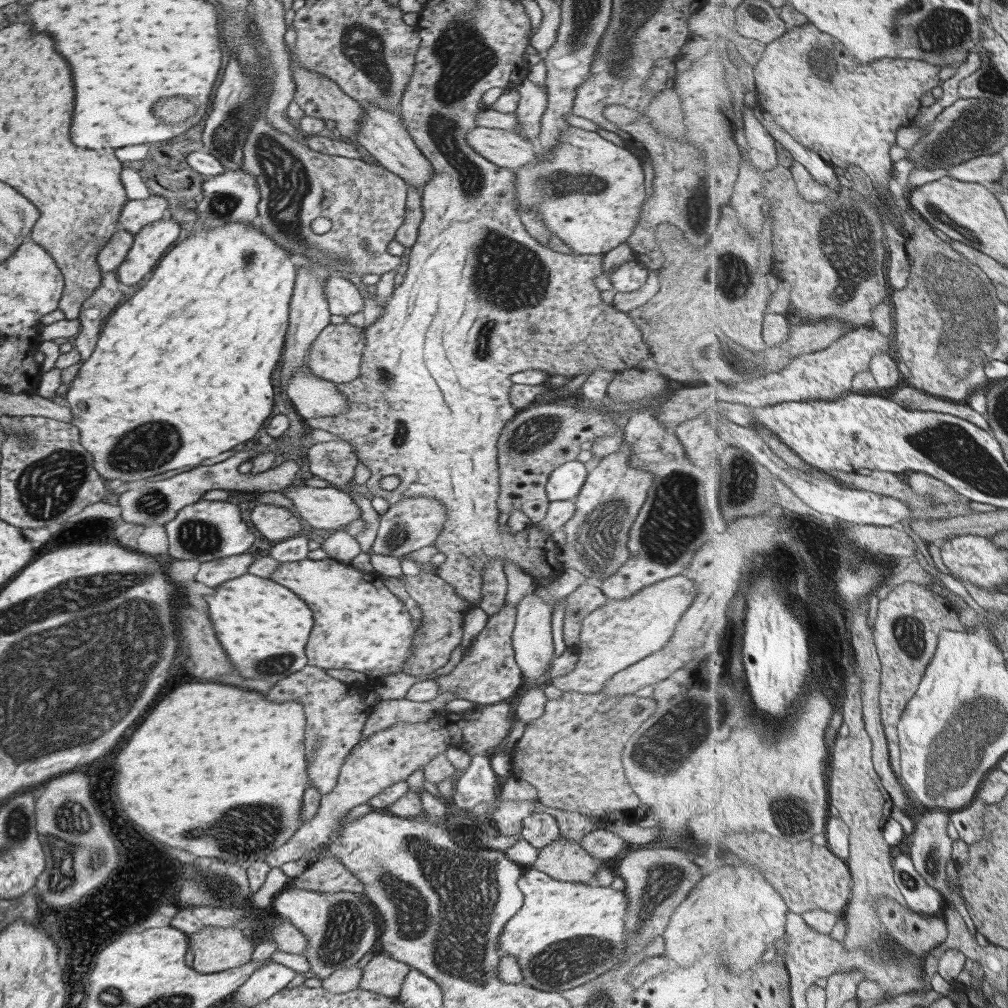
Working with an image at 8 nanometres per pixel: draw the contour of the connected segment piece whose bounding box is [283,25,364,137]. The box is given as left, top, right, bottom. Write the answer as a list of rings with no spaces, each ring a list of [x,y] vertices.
[[[288,26],[284,34],[284,41],[286,49],[290,50],[292,58],[291,72],[293,73],[293,80],[296,83],[296,93],[294,93],[294,101],[304,110],[306,116],[313,116],[314,118],[321,118],[323,120],[335,120],[336,128],[340,131],[342,136],[354,137],[358,131],[358,123],[364,115],[364,108],[360,102],[354,100],[352,97],[346,95],[338,84],[334,83],[330,78],[323,76],[323,74],[312,74],[311,70],[303,70],[300,59],[294,53],[297,31],[296,28]]]

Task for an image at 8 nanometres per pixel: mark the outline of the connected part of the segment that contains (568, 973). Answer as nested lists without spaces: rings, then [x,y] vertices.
[[[534,866],[523,868],[517,885],[523,892],[524,904],[502,928],[498,950],[518,959],[525,985],[542,992],[562,993],[599,978],[626,960],[623,944],[627,914],[625,891],[590,882],[556,880]]]

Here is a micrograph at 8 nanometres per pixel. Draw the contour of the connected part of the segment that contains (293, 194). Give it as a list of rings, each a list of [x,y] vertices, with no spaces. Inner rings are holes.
[[[260,113],[259,116],[254,118],[254,122],[250,124],[248,139],[243,147],[241,168],[244,169],[246,173],[250,173],[250,175],[254,176],[254,179],[256,179],[256,185],[258,185],[258,191],[260,191],[260,200],[257,205],[258,216],[253,220],[254,225],[260,227],[260,229],[262,229],[262,231],[264,231],[264,233],[270,238],[274,239],[280,247],[288,249],[290,254],[300,254],[304,257],[310,257],[310,259],[314,259],[314,261],[318,261],[318,263],[322,263],[326,265],[326,267],[334,269],[334,271],[338,272],[340,276],[343,276],[346,273],[358,273],[359,275],[376,274],[379,277],[385,272],[396,270],[396,268],[402,264],[402,258],[401,256],[391,255],[388,250],[390,242],[395,239],[395,234],[398,232],[398,228],[400,228],[400,225],[404,222],[408,192],[406,181],[400,178],[400,175],[390,172],[390,170],[380,164],[369,164],[361,159],[349,159],[347,157],[314,152],[314,150],[311,150],[306,146],[304,140],[297,141],[296,139],[289,137],[288,134],[278,130],[272,122],[268,122],[268,116],[266,113]],[[320,216],[329,218],[332,222],[331,230],[324,235],[314,233],[312,227],[310,227],[312,220],[320,218]]]

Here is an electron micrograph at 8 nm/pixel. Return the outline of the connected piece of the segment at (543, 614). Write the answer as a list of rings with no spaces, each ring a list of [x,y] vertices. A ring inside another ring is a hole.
[[[530,592],[518,602],[515,628],[512,635],[514,659],[522,669],[522,676],[526,685],[538,685],[548,677],[550,663],[556,656],[552,643],[551,632],[552,607],[544,598]]]

